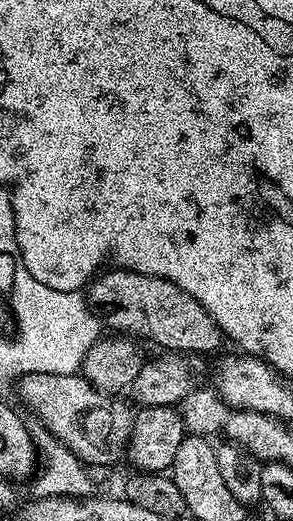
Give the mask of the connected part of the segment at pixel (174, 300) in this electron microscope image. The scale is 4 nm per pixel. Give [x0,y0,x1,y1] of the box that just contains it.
[88,267,224,353]

